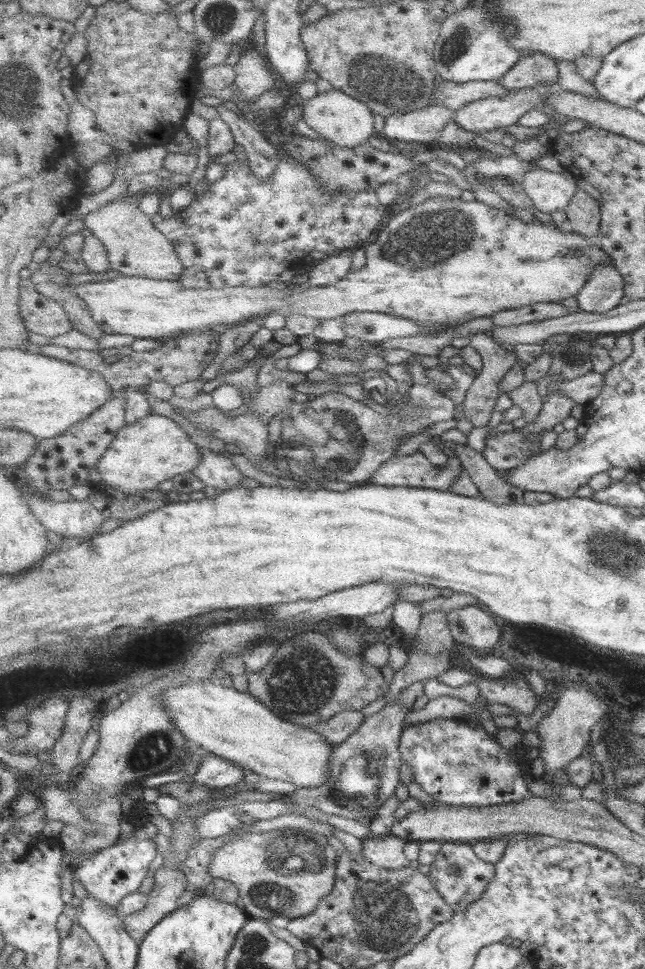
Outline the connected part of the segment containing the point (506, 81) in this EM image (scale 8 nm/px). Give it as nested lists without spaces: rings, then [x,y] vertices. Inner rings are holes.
[[[528,54],[513,67],[499,82],[510,91],[531,88],[540,84],[554,84],[559,78],[557,62],[549,56]]]

